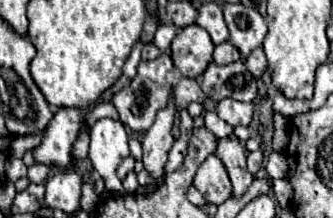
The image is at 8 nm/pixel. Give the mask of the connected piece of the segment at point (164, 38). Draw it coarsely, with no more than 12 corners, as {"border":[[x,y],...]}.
{"border":[[165,24],[155,32],[155,44],[161,52],[169,54],[169,44],[175,36],[173,26]]}

